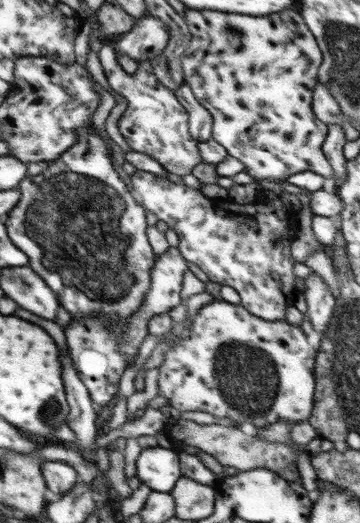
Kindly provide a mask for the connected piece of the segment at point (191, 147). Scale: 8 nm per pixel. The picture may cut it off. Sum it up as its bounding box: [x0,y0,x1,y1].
[98,44,203,174]

